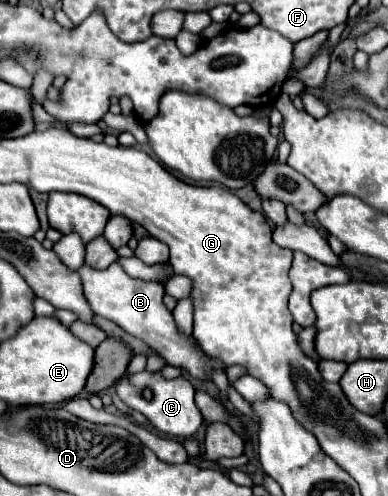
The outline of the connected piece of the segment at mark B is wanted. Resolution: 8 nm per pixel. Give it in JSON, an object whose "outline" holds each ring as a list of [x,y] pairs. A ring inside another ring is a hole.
{"outline":[[[113,262],[105,270],[95,270],[89,264],[83,264],[77,272],[81,276],[83,294],[91,306],[93,314],[117,322],[125,332],[147,342],[157,354],[161,354],[167,360],[167,364],[187,370],[197,380],[211,380],[213,370],[225,370],[225,366],[217,358],[213,358],[201,350],[201,346],[195,342],[193,336],[185,336],[177,328],[173,314],[163,304],[163,296],[165,296],[163,284],[131,278],[125,274],[125,270],[121,268],[119,262]],[[105,276],[115,278],[117,282],[109,282],[109,280],[105,280]]]}

